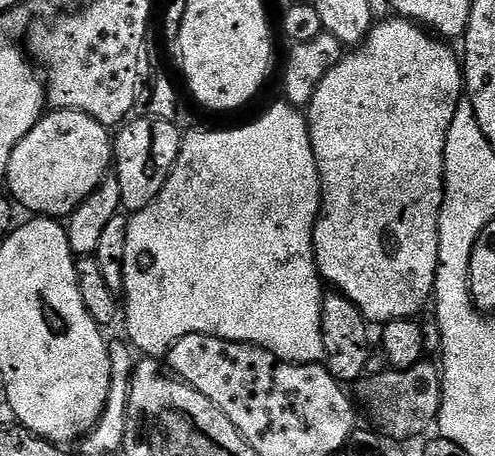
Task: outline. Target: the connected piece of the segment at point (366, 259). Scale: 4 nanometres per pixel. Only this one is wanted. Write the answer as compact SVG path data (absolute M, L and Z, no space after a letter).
M391 16L386 21L376 21L367 39L361 45L344 53L343 59L330 70L317 84L317 92L313 92L313 100L306 107L305 117L313 156L319 173L319 218L315 221L313 232L313 248L315 263L319 276L328 287L334 288L348 298L363 313L368 323L386 324L401 322L416 317L415 313L423 305L430 303L435 288L435 273L441 264L439 261L439 217L443 207L443 165L445 164L445 140L449 132L449 124L453 124L453 116L465 94L463 85L463 68L458 53L450 50L446 41L440 40L434 33L428 32L418 22L410 18Z

